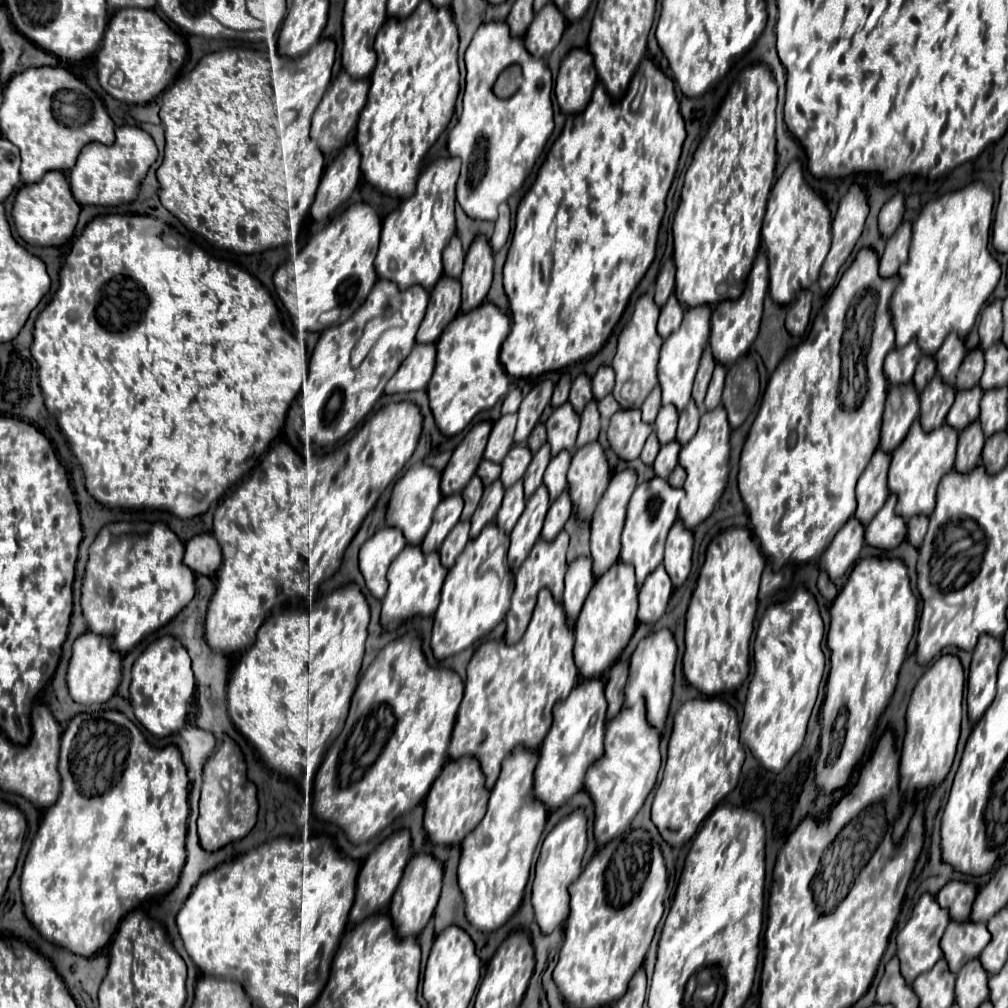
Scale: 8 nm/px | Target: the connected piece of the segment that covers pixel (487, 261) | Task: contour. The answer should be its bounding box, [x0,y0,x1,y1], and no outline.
[462,234,492,312]

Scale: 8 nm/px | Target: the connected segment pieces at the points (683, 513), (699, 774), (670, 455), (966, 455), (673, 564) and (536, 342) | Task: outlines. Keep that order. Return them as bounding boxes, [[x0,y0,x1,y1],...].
[[678,406,730,530],[652,700,744,846],[654,440,680,478],[954,422,984,472],[664,520,694,588],[500,58,684,378]]

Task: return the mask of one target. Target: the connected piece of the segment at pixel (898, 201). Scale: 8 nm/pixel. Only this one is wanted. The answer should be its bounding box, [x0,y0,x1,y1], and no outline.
[878,194,904,238]

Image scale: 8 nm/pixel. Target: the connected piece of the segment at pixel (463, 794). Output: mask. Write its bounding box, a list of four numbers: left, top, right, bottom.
[424,756,490,846]

